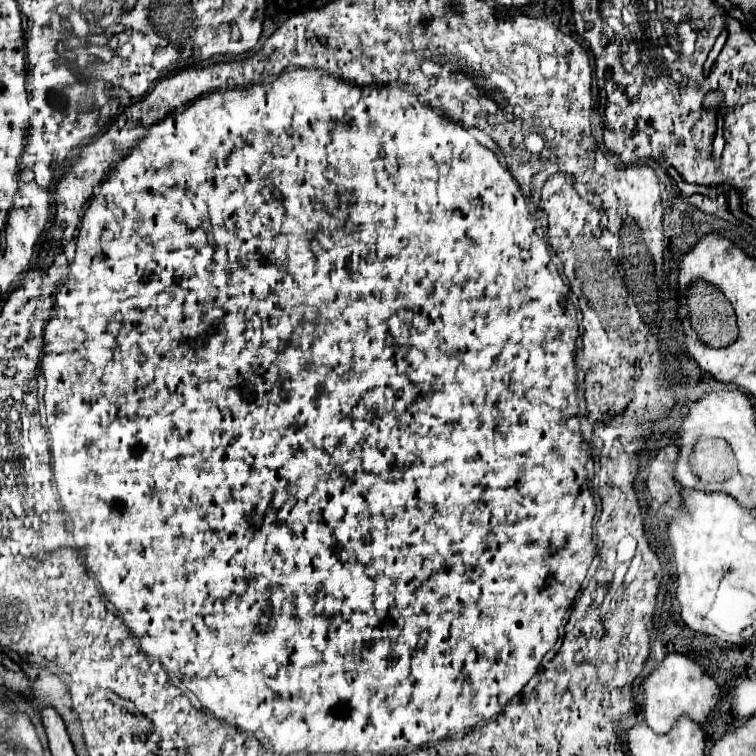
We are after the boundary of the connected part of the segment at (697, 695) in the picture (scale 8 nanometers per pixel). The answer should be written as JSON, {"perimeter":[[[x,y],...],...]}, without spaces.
{"perimeter":[[[668,653],[662,663],[658,663],[652,669],[652,675],[648,675],[640,683],[640,691],[644,695],[644,717],[650,729],[656,733],[666,733],[674,725],[674,719],[678,715],[688,715],[696,723],[704,723],[710,711],[718,705],[720,691],[714,679],[710,679],[698,663],[692,659],[680,655],[680,653]]]}

